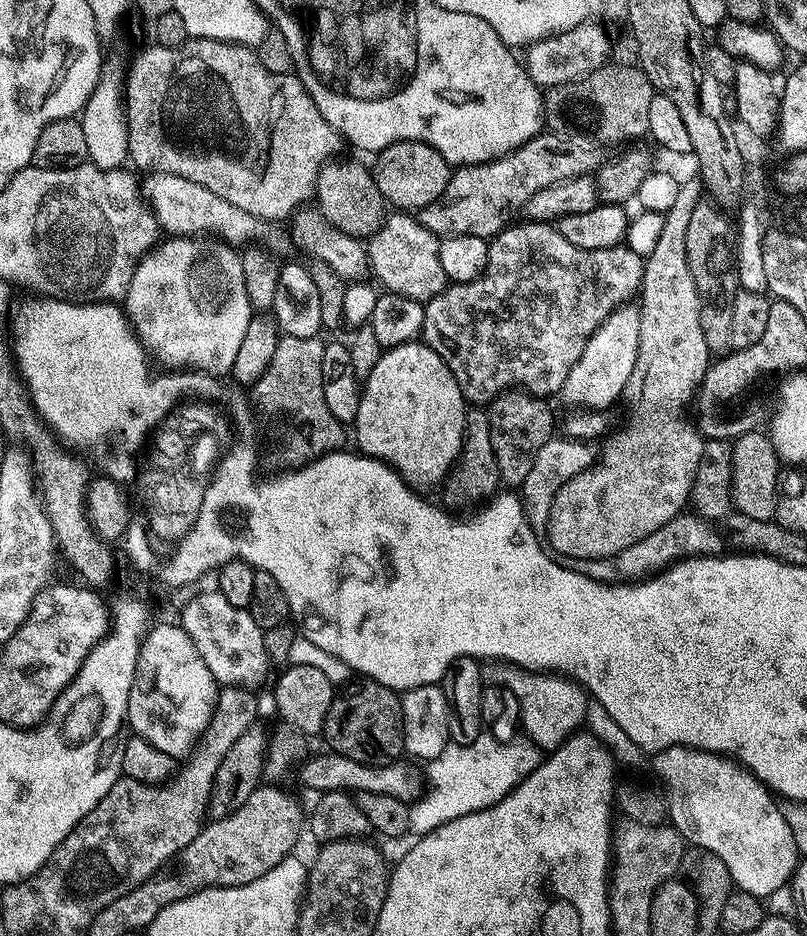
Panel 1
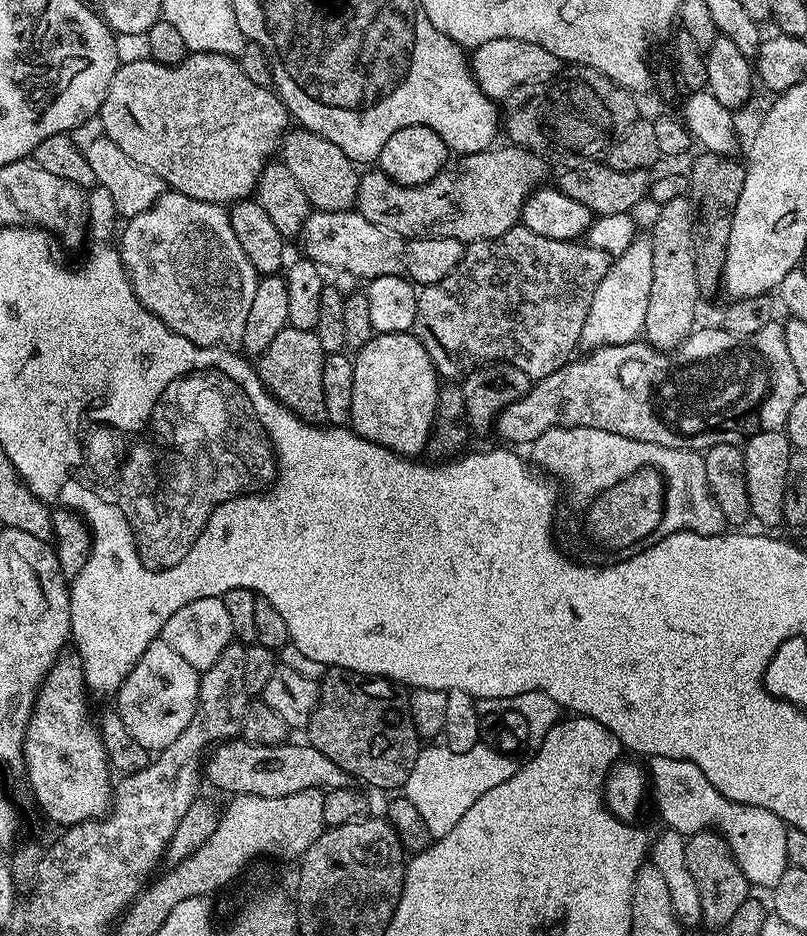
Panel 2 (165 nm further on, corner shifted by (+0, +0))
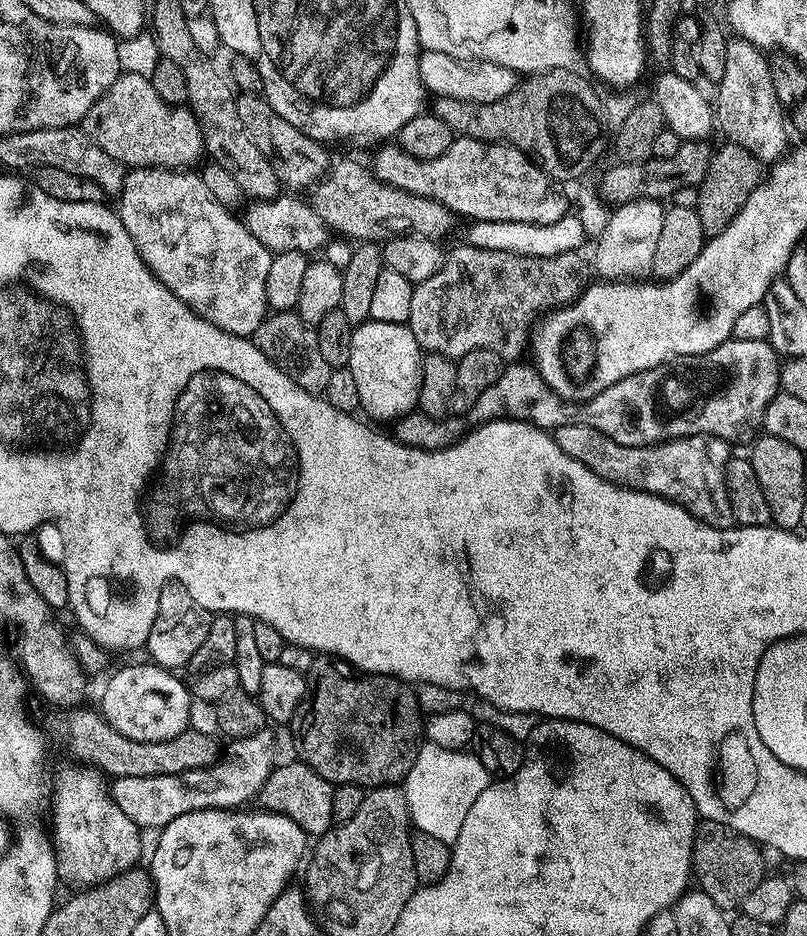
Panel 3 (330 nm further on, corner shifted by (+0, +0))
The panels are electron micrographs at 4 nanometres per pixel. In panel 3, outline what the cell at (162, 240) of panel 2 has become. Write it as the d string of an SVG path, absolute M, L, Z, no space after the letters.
M133 168L125 175L124 189L119 194L118 203L120 203L120 213L118 212L120 227L126 230L130 243L135 246L138 259L181 302L186 306L190 306L190 310L194 310L196 316L200 316L206 322L218 326L224 332L229 332L235 336L247 336L249 338L256 333L258 326L270 312L268 303L266 302L266 273L270 270L273 253L269 252L266 246L262 246L262 242L258 242L258 238L254 238L254 234L250 234L247 223L241 217L239 220L236 214L224 208L218 201L211 197L210 192L206 190L206 183L200 174L192 170L173 170L171 168Z

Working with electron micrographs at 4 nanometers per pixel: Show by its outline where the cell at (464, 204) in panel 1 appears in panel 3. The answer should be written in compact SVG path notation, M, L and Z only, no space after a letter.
M356 160L333 163L315 192L314 207L324 223L333 233L356 242L383 242L389 239L390 233L425 236L439 241L440 236L451 230L454 221L454 213L446 206L379 180L371 167L364 165L363 168Z

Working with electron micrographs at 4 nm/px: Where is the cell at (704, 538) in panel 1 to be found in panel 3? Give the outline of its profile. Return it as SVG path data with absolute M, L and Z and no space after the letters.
M585 424L558 426L554 429L554 435L558 446L562 446L562 450L570 454L570 458L582 462L582 466L594 470L594 474L598 474L603 480L609 480L611 484L619 484L621 488L635 488L637 492L648 492L651 496L672 500L702 524L709 524L715 528L733 527L730 498L724 477L724 468L730 459L728 441L719 440L716 436L683 436L677 440L667 440L650 446L622 446L614 442L614 438L606 438L606 434Z

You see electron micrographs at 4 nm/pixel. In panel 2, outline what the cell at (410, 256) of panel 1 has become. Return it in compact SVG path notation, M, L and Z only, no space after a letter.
M355 210L347 212L309 211L302 241L303 255L328 270L350 270L351 274L367 282L383 276L394 276L401 271L404 244L401 237L395 236L382 226L374 226Z

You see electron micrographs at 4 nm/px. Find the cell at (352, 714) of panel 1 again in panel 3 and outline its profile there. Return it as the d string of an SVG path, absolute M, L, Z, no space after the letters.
M320 654L315 657L306 673L308 681L308 695L304 697L300 711L296 713L294 729L296 728L296 752L299 763L310 766L322 778L326 778L334 786L338 784L353 784L365 790L386 788L399 785L410 774L410 766L414 766L414 758L418 758L418 750L422 743L422 713L416 701L416 690L411 683L399 680L397 676L377 676L375 674L361 674L351 664L340 659L339 656Z

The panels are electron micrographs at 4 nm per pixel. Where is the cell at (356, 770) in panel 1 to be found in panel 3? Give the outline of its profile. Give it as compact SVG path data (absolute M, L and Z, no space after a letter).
M76 710L71 713L72 721L68 724L68 732L72 735L72 750L79 761L100 769L105 777L146 778L162 774L178 774L208 768L218 760L218 755L216 755L217 737L199 732L195 726L189 726L182 734L178 734L174 738L166 738L162 742L138 742L134 738L126 738L126 734L114 730L114 726L110 726L110 722L105 720L99 711L84 711Z

